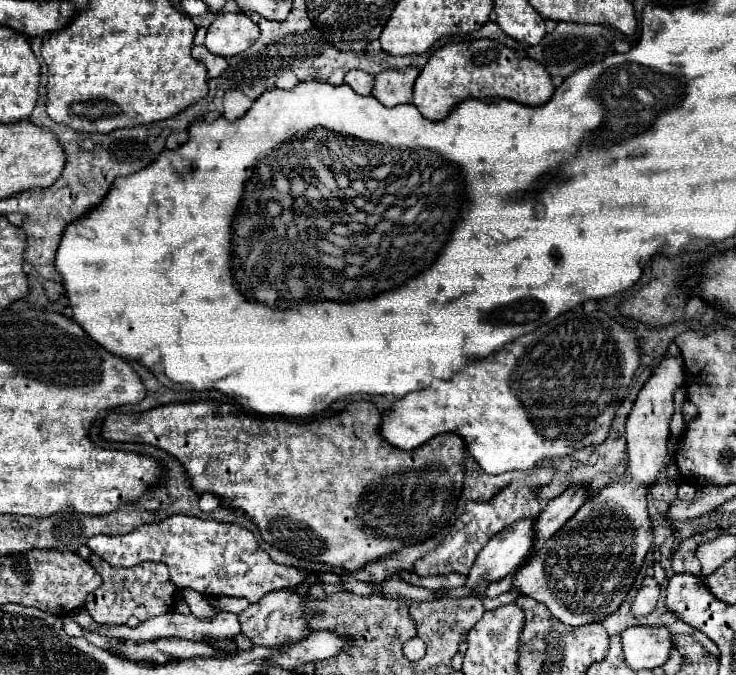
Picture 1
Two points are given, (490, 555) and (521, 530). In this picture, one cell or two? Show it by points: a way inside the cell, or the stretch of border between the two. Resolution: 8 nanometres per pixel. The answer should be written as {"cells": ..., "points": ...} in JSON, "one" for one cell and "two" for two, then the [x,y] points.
{"cells":"one","points":[[498,548]]}

